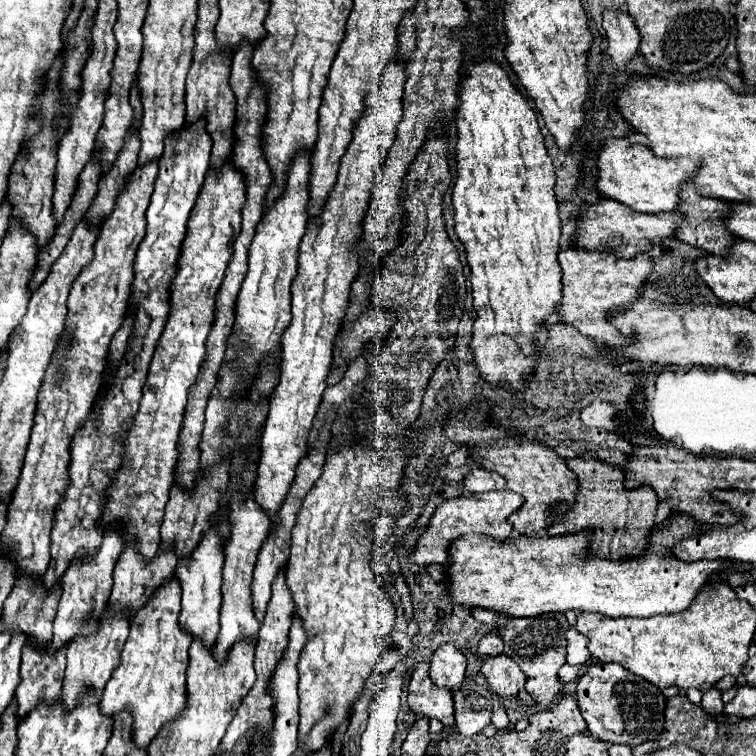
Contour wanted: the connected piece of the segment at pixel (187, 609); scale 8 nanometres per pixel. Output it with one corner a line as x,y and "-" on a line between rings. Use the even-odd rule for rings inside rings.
215,520
213,530
201,540
201,544
195,548
191,558
181,560
177,564
177,578
181,582
183,594
181,594
181,616
179,626
183,632
191,634
193,638
203,640
205,648
211,648
217,640
219,632
219,608
221,608
221,582
223,582
223,542
219,540
219,532
215,532

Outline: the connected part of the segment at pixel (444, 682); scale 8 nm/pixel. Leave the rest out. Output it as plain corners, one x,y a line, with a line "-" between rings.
443,644
439,646
429,662
429,674
437,686
457,688
465,680
467,658
453,646

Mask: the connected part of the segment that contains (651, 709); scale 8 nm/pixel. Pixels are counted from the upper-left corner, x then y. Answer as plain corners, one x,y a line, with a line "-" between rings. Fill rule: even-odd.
593,664
579,678
577,704
587,722
591,736
609,744
637,746
647,740
655,740
663,732
665,724
665,704
667,698
663,692
641,676
627,672
619,664

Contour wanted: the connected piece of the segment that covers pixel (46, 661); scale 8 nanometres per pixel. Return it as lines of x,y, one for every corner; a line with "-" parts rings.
25,646
19,672
21,682
15,690
15,716
17,722
23,722
39,704
55,706
59,702
65,672
65,648
51,658
47,652
39,656
39,652
31,652
31,648

